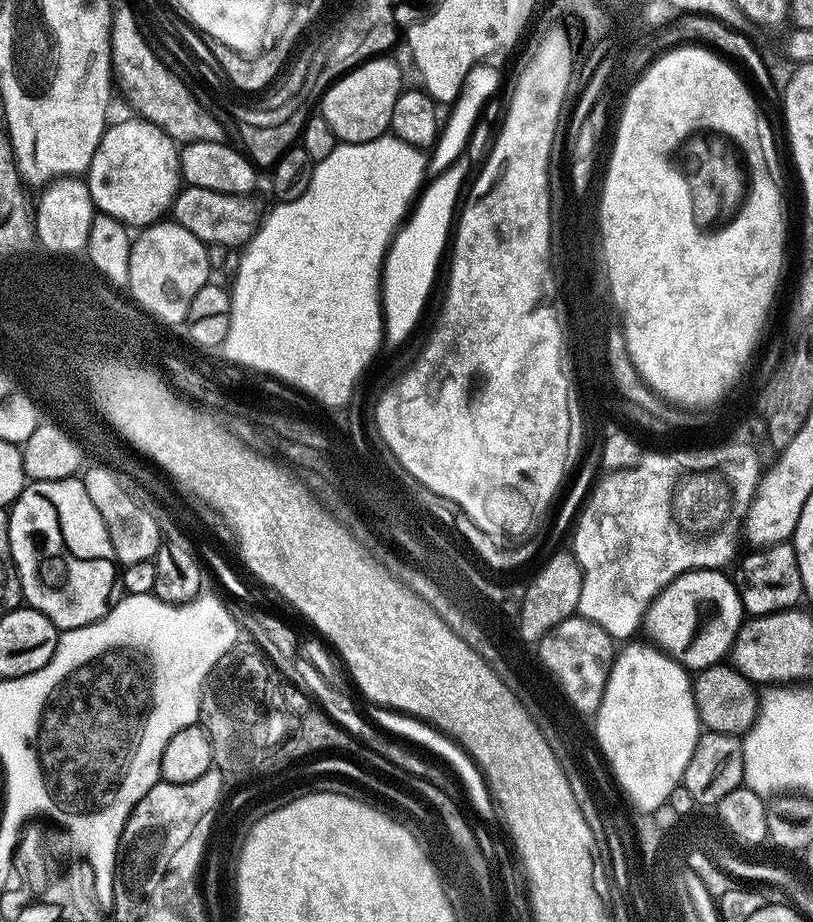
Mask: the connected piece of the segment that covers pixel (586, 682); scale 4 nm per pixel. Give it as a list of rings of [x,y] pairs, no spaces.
[[[579,614],[567,616],[561,624],[554,626],[554,630],[550,630],[538,641],[541,664],[551,673],[551,679],[560,683],[558,688],[563,699],[580,714],[595,714],[600,708],[617,651],[612,636],[606,634],[602,626]]]

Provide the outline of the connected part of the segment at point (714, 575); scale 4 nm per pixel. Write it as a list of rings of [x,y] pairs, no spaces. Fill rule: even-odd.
[[[714,568],[682,574],[655,596],[644,615],[642,628],[648,631],[647,639],[689,670],[721,663],[731,653],[734,638],[746,619],[735,583],[724,575]]]

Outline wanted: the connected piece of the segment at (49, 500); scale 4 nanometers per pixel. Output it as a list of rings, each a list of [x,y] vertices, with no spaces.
[[[83,479],[33,480],[25,483],[20,497],[10,505],[8,533],[10,554],[20,579],[23,603],[27,607],[46,614],[58,630],[93,624],[108,613],[114,600],[112,587],[118,584],[118,565],[114,546],[110,546],[106,522],[102,522],[102,514],[98,514],[94,502],[90,502]]]

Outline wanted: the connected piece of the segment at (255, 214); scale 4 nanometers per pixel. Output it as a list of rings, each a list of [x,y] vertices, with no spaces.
[[[184,186],[176,193],[176,201],[170,212],[175,223],[190,230],[190,234],[204,244],[221,244],[228,249],[239,249],[251,240],[262,223],[262,211],[252,199],[251,195],[235,196],[222,194],[218,190],[202,190],[202,186]]]

